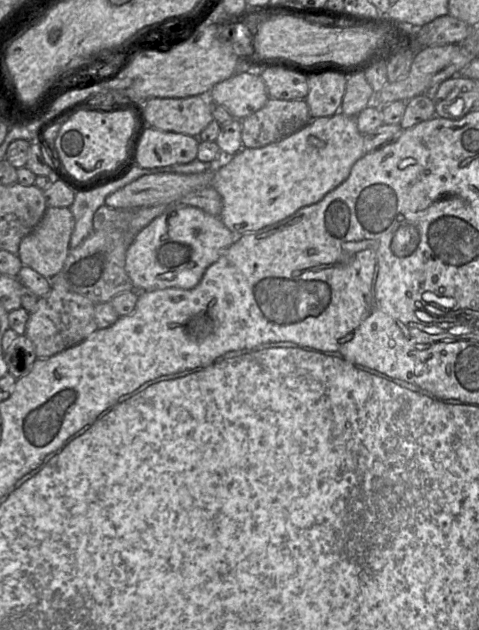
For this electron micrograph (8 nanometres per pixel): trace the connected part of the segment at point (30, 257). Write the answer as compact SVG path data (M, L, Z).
M48 207L34 230L20 242L18 257L23 266L29 266L47 279L51 279L63 268L69 254L69 242L75 220L68 207Z

